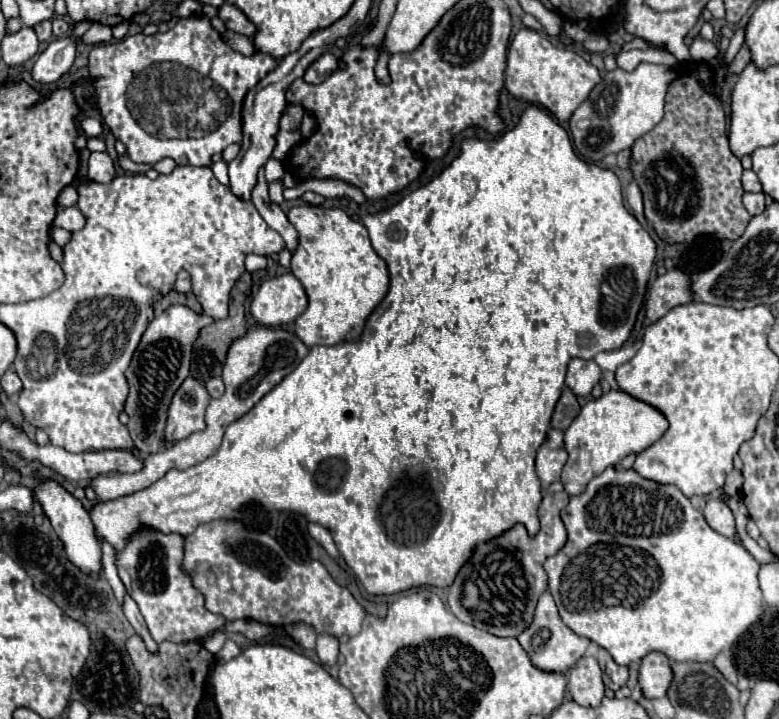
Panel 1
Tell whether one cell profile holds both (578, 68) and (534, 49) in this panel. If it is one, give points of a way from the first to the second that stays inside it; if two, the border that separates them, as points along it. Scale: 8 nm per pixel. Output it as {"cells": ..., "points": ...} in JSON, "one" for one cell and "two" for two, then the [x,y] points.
{"cells":"one","points":[[554,60]]}

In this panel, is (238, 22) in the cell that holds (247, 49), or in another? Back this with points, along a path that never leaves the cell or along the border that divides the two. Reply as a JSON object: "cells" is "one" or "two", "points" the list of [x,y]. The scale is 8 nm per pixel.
{"cells":"two","points":[[228,30],[252,38]]}

